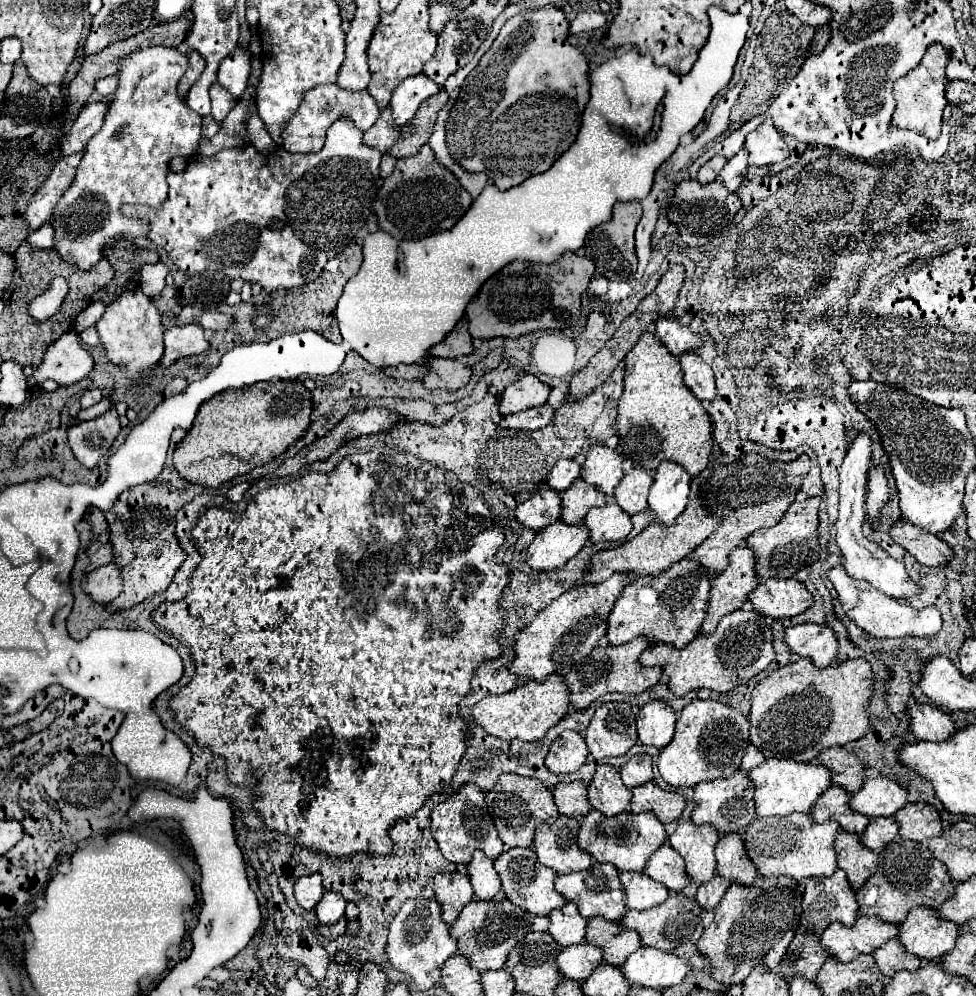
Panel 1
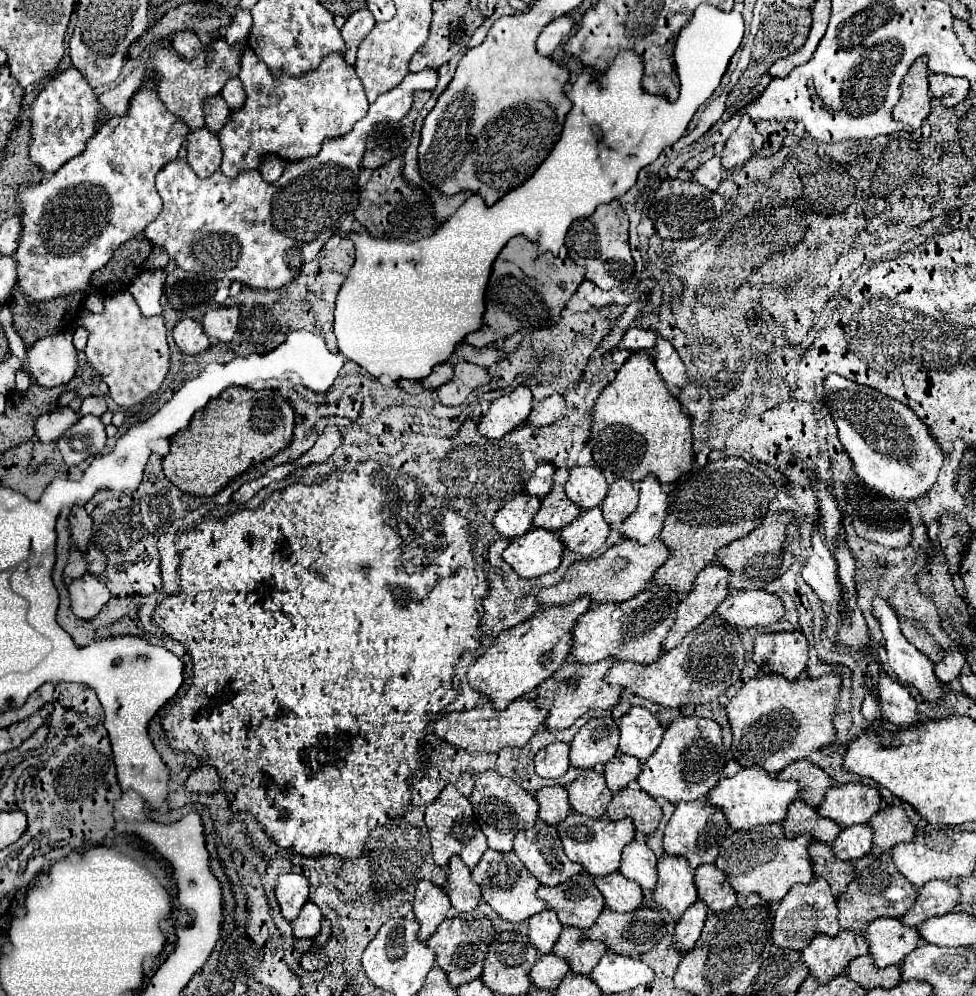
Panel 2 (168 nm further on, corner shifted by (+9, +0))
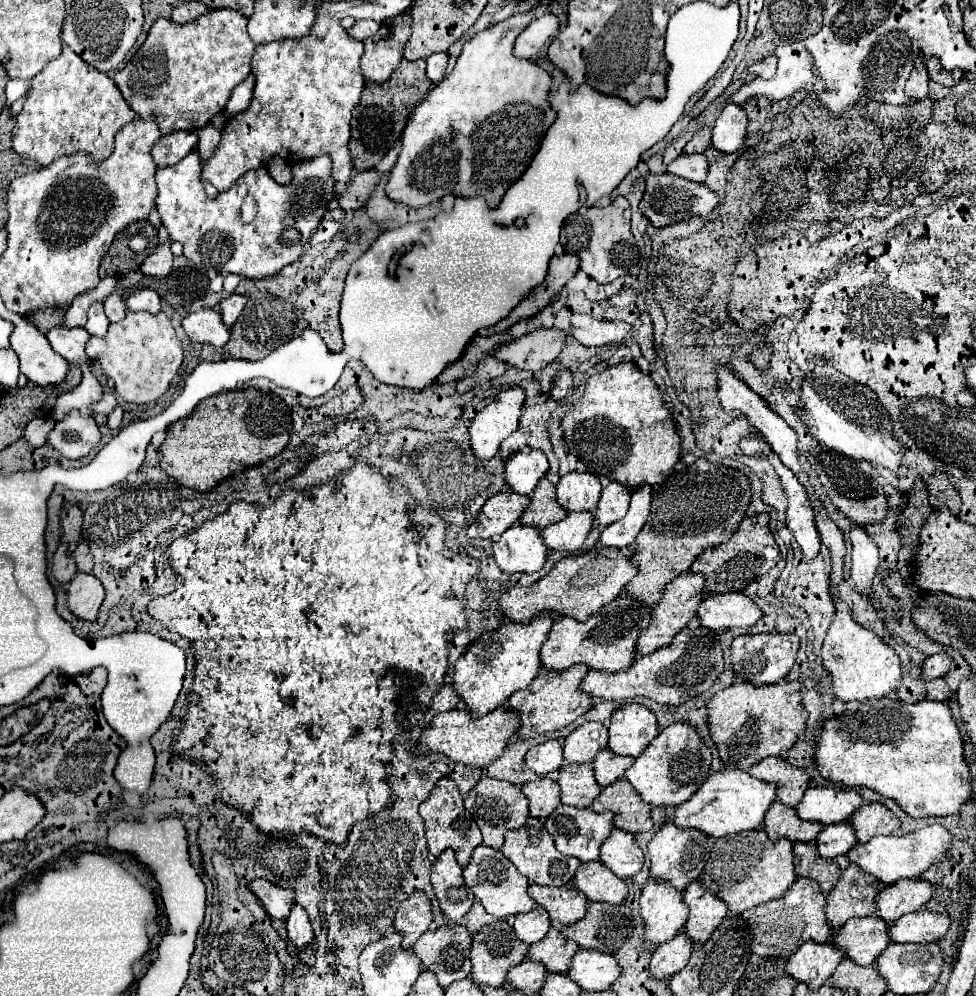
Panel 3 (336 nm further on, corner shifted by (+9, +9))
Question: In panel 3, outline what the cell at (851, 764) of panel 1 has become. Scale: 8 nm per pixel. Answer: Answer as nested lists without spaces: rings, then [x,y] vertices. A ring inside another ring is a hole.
[[[766,758],[762,760],[762,764],[756,764],[750,774],[764,782],[774,782],[778,786],[778,798],[792,808],[800,804],[804,792],[810,786],[810,776],[806,768],[794,766],[784,758]]]

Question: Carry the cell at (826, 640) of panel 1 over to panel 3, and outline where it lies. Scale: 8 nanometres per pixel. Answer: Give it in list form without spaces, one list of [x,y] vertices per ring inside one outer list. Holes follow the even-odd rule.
[[[746,634],[738,636],[732,642],[732,666],[736,670],[738,680],[750,680],[754,684],[776,684],[786,678],[790,668],[796,662],[796,652],[800,646],[800,638],[796,634]]]

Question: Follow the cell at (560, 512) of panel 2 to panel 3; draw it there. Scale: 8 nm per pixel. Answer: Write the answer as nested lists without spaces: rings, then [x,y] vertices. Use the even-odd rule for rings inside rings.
[[[542,478],[532,492],[530,504],[524,510],[520,524],[526,526],[536,526],[536,528],[546,528],[554,522],[560,522],[568,512],[558,504],[556,498],[556,486],[548,482],[548,478]]]

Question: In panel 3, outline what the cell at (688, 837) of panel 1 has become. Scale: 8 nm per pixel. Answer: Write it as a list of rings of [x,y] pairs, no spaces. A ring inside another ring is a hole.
[[[648,878],[640,896],[640,914],[646,922],[644,940],[652,946],[672,940],[672,936],[686,924],[688,910],[684,892],[674,888],[668,880]]]

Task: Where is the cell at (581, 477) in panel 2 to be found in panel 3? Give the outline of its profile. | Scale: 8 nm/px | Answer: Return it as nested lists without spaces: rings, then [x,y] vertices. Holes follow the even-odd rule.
[[[568,472],[560,478],[556,486],[558,502],[568,512],[580,510],[594,510],[600,500],[600,480],[592,472]]]

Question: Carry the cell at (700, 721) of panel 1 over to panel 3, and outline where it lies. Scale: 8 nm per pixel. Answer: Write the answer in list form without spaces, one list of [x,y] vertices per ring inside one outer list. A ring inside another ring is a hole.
[[[674,722],[666,726],[626,770],[626,780],[650,806],[680,806],[680,802],[686,802],[704,784],[710,764],[712,750],[706,746],[696,726],[688,722]]]

